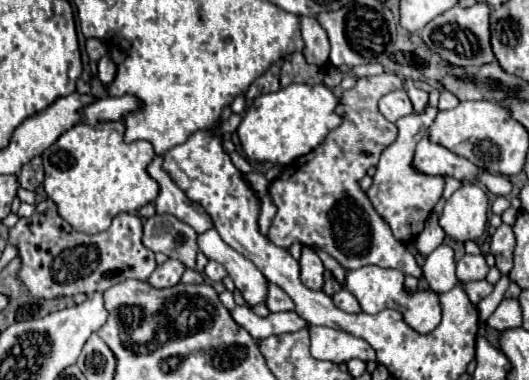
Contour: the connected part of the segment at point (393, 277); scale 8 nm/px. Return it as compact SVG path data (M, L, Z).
M366 265L356 271L346 273L346 289L358 299L360 309L364 313L378 313L382 309L396 309L402 313L404 321L418 333L430 333L440 323L440 299L432 289L422 289L418 293L410 293L404 285L404 273L398 269L382 269L376 265Z

